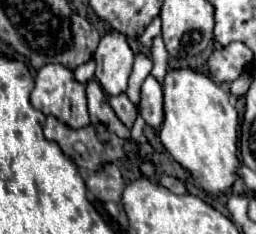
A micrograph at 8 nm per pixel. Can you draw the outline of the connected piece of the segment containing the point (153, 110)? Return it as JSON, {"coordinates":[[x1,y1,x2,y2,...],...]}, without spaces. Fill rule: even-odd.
{"coordinates":[[148,75,142,83,142,97,140,97,140,113,152,129,158,129,164,120,162,87,158,81]]}

